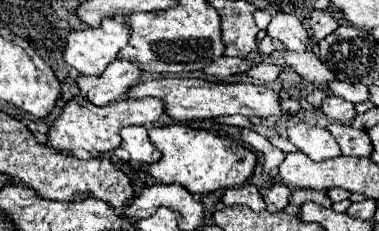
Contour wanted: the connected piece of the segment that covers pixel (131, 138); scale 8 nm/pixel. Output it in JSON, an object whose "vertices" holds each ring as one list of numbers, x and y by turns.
{"vertices":[[141,125,125,127,125,129,121,129,121,137,123,137,121,147,131,155,131,163,149,165,149,163,161,159,161,151,149,141,145,127,141,127]]}

